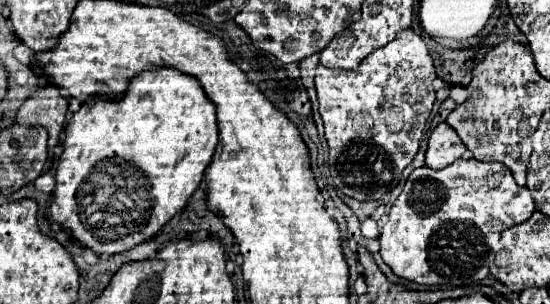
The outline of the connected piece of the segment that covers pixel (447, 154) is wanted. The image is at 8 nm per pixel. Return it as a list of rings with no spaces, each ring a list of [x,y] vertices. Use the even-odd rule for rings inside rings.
[[[440,123],[428,139],[426,165],[432,169],[442,169],[442,167],[454,163],[456,159],[460,159],[464,151],[466,151],[466,147],[464,147],[464,143],[460,143],[460,137],[456,135],[456,131],[452,131],[452,127],[448,127],[448,123]]]

